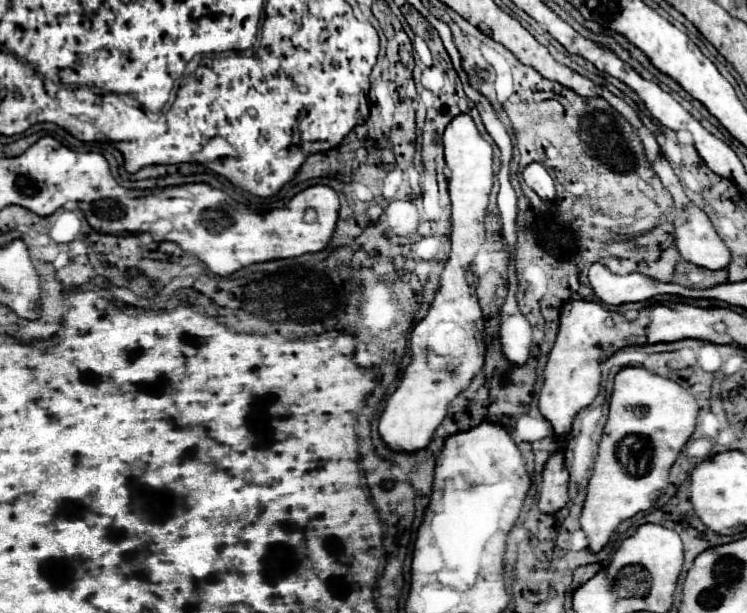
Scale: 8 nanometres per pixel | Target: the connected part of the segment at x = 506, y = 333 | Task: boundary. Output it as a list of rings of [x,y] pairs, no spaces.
[[[516,287],[508,289],[508,297],[500,311],[500,345],[510,365],[524,365],[530,355],[532,327],[516,305]]]

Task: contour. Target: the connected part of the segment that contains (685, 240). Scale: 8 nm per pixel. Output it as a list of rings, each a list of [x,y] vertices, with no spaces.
[[[602,89],[600,95],[602,95],[616,111],[620,111],[620,113],[626,117],[626,121],[638,131],[638,137],[640,137],[642,143],[644,143],[644,151],[646,151],[646,157],[648,157],[652,169],[658,173],[662,185],[664,185],[664,187],[670,191],[670,195],[674,197],[674,203],[676,203],[674,237],[676,237],[676,249],[680,251],[680,255],[682,255],[686,261],[690,261],[690,263],[694,263],[694,265],[700,265],[700,267],[706,267],[706,269],[724,269],[724,267],[730,263],[730,251],[728,251],[728,247],[724,245],[724,241],[722,241],[722,239],[718,237],[718,233],[714,231],[714,227],[712,227],[708,215],[706,215],[702,209],[698,209],[698,207],[686,197],[686,193],[684,193],[684,189],[682,189],[682,185],[680,185],[680,181],[678,181],[674,169],[672,169],[670,163],[660,155],[660,145],[656,143],[656,137],[644,127],[644,123],[638,119],[638,115],[634,113],[634,109],[632,109],[624,99],[616,97],[616,95],[610,93],[608,89]]]

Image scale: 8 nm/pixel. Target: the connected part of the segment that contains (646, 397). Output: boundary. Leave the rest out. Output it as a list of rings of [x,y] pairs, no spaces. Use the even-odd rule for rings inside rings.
[[[624,367],[616,375],[614,393],[612,393],[612,399],[610,399],[608,423],[604,427],[598,459],[596,459],[594,473],[590,477],[590,483],[588,483],[588,495],[586,495],[582,517],[580,517],[580,525],[582,525],[582,531],[586,533],[586,537],[590,541],[588,549],[592,553],[598,553],[608,543],[610,535],[614,533],[614,529],[624,519],[628,519],[628,517],[632,517],[640,511],[648,511],[656,503],[658,495],[668,485],[670,467],[674,465],[682,447],[686,445],[686,441],[694,433],[696,415],[698,415],[696,399],[684,387],[680,387],[676,381],[660,377],[660,375],[656,375],[656,373],[652,373],[644,367]],[[636,405],[648,407],[648,411],[642,419],[638,419],[632,413],[632,407],[636,407]]]

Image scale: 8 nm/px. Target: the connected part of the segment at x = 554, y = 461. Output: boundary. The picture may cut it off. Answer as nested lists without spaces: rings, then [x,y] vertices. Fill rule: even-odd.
[[[554,455],[546,463],[544,481],[540,489],[540,511],[544,513],[556,513],[568,503],[568,471],[564,469],[564,457]]]

